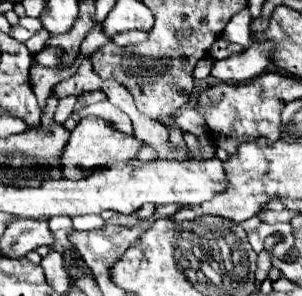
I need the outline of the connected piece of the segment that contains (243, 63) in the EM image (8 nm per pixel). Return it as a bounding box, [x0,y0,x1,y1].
[211,43,271,83]

